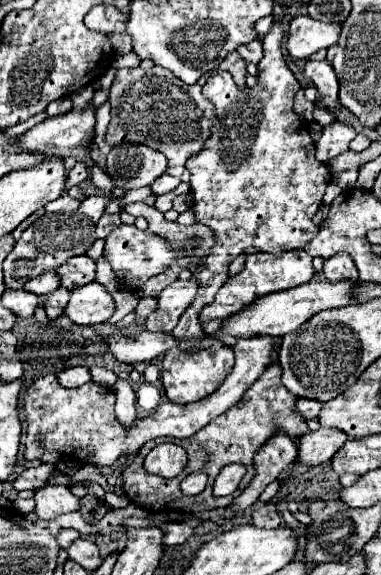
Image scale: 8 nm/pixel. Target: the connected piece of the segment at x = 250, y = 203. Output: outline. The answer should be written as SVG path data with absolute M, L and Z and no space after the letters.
M274 21L272 31L264 37L264 57L258 63L258 83L256 87L246 89L236 87L232 77L226 71L218 71L208 77L204 85L204 95L216 107L216 119L210 127L210 137L200 149L200 153L192 155L186 161L186 169L190 171L190 193L192 193L192 211L196 215L196 223L202 223L212 229L214 245L206 257L190 263L192 277L198 281L198 295L190 303L190 307L180 317L176 329L172 331L178 339L188 339L188 343L196 343L196 339L204 339L204 331L198 321L199 313L204 305L212 303L216 291L226 283L228 265L234 257L238 257L244 249L256 247L258 251L266 251L272 255L284 253L288 249L302 249L308 241L314 239L318 227L312 223L314 213L322 205L324 189L332 181L332 173L328 165L316 159L316 143L310 137L310 127L302 125L302 119L294 113L294 95L300 89L294 73L288 69L282 57L282 41L284 31L278 21Z

